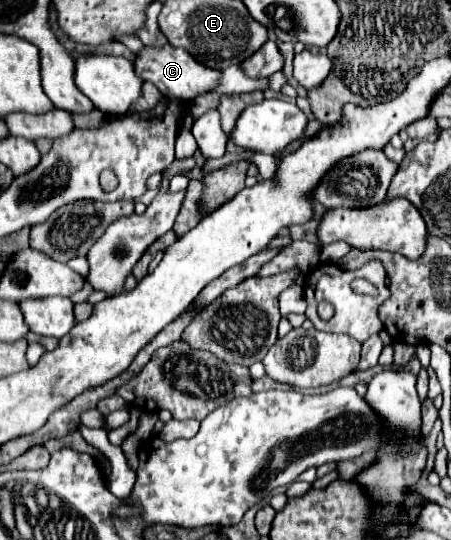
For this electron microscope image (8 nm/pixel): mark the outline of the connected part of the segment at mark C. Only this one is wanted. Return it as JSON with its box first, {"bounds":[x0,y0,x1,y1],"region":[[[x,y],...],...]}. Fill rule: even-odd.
{"bounds":[133,45,219,101],"region":[[[173,45],[143,47],[135,55],[133,65],[135,65],[135,73],[139,73],[139,77],[143,81],[151,81],[165,97],[177,97],[183,101],[189,101],[189,99],[195,99],[199,95],[209,93],[219,81],[219,71],[207,69],[205,65],[199,65],[185,49],[179,49]]]}

